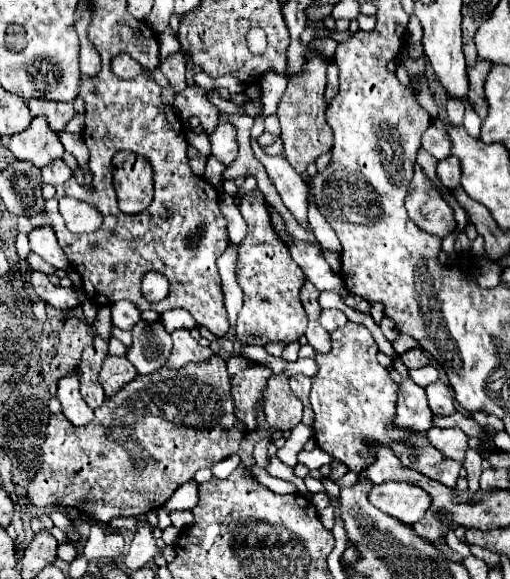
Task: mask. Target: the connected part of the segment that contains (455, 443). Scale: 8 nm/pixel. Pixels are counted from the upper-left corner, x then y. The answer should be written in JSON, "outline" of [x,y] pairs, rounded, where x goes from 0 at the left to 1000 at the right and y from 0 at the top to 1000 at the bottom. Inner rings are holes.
{"outline":[[[845,737],[841,744],[833,744],[841,765],[861,775],[869,786],[892,793],[892,796],[908,796],[912,793],[912,775],[916,775],[916,751],[904,741],[861,741],[861,737]]]}

